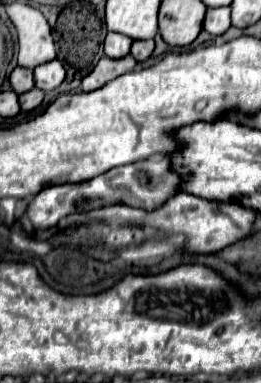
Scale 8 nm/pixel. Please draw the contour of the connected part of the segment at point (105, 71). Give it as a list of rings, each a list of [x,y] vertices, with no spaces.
[[[129,55],[123,59],[109,59],[109,57],[101,57],[101,61],[95,65],[95,69],[83,79],[81,89],[83,91],[95,91],[103,85],[107,85],[109,81],[117,79],[123,73],[129,73],[137,67],[137,61]]]

